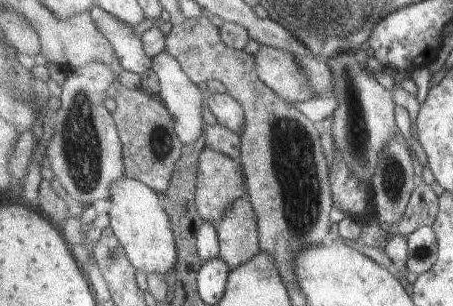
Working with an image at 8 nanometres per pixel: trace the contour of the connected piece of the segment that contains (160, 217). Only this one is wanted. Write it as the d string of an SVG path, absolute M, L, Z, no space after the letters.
M125 174L111 184L110 202L110 226L137 270L142 270L148 276L152 273L166 276L170 270L175 270L179 250L164 198L141 180Z

